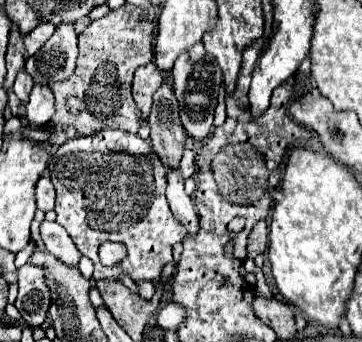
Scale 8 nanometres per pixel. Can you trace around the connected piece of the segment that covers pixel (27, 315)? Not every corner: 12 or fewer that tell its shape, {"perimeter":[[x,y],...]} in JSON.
{"perimeter":[[34,264],[18,270],[16,308],[28,326],[48,316],[48,286]]}

